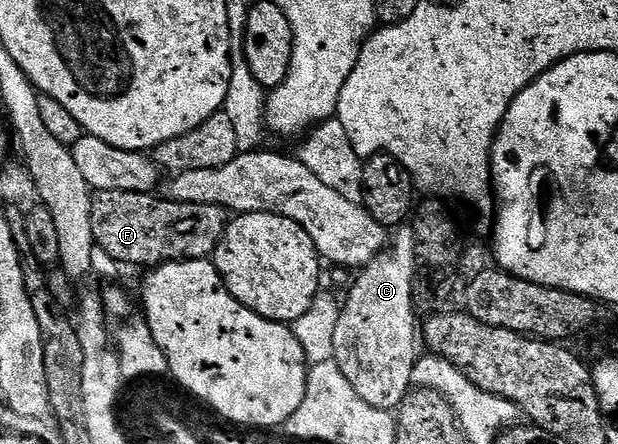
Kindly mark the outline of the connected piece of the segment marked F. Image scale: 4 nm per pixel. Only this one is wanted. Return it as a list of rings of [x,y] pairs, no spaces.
[[[94,192],[91,202],[94,245],[102,247],[121,266],[138,264],[144,270],[176,260],[212,257],[223,238],[226,223],[227,213],[219,206],[184,204],[148,192]]]

